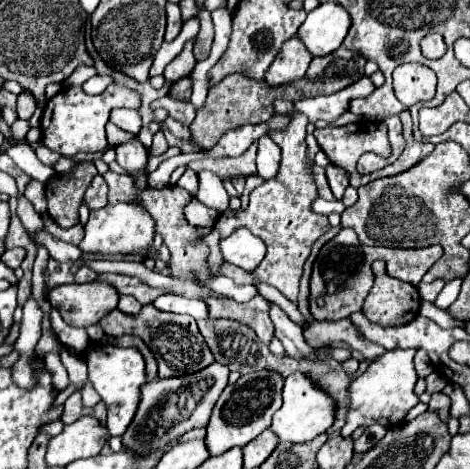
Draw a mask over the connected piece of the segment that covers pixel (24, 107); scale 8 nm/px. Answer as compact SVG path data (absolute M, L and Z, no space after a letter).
M24 89L16 99L16 113L20 119L30 119L34 111L36 111L36 99L28 89Z

